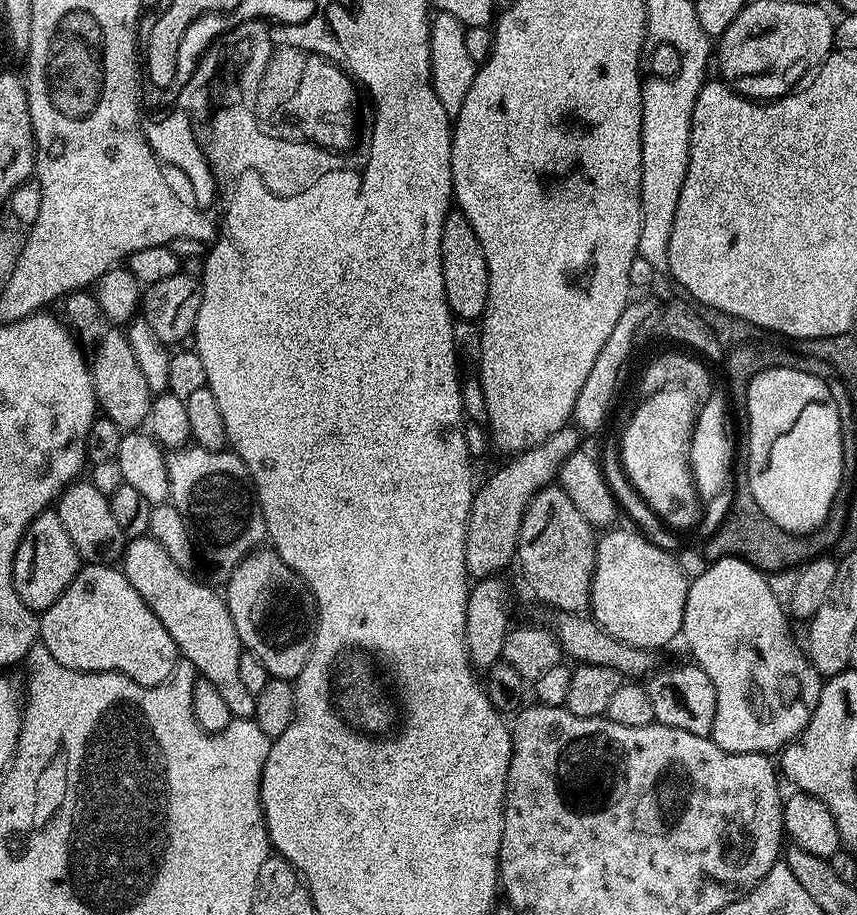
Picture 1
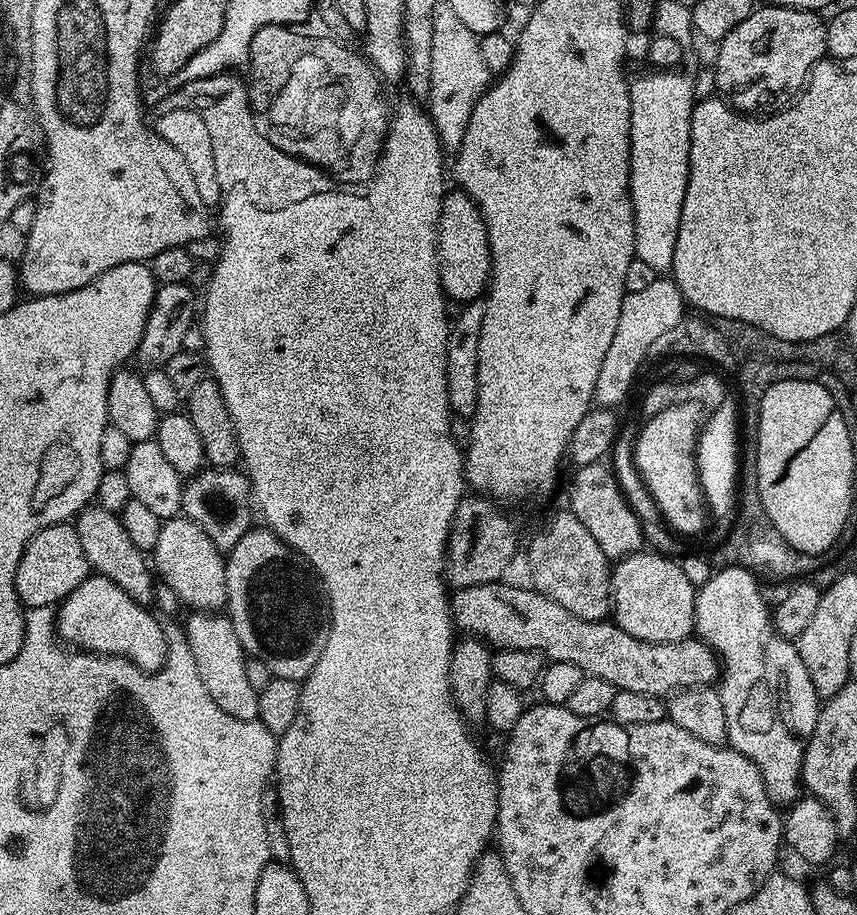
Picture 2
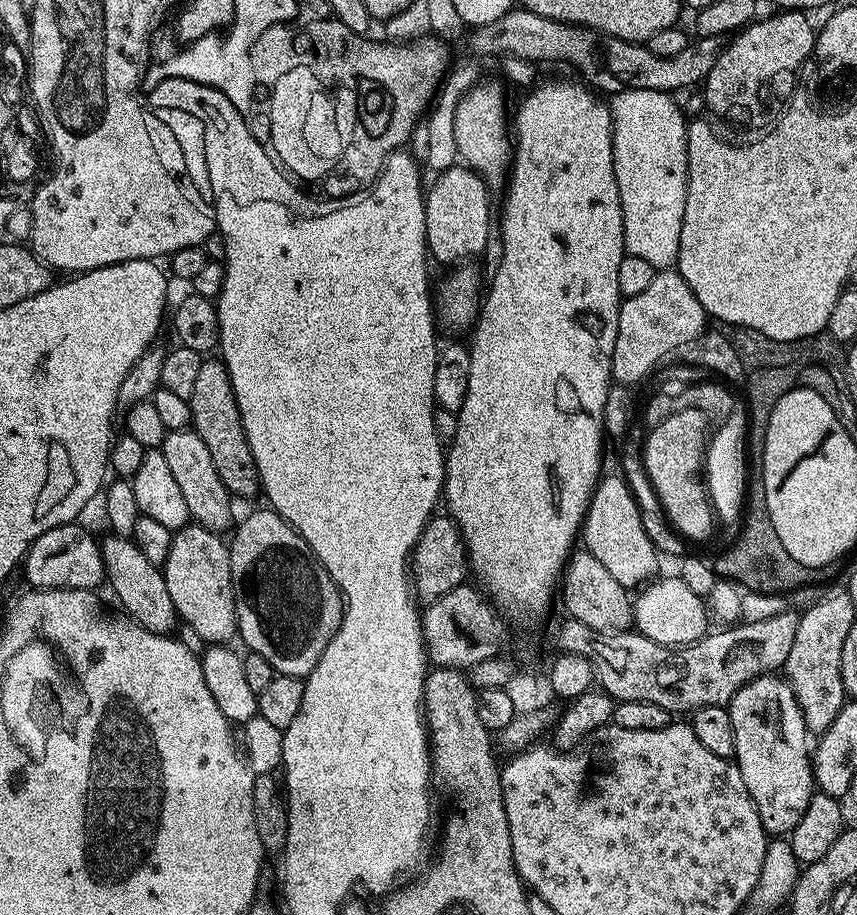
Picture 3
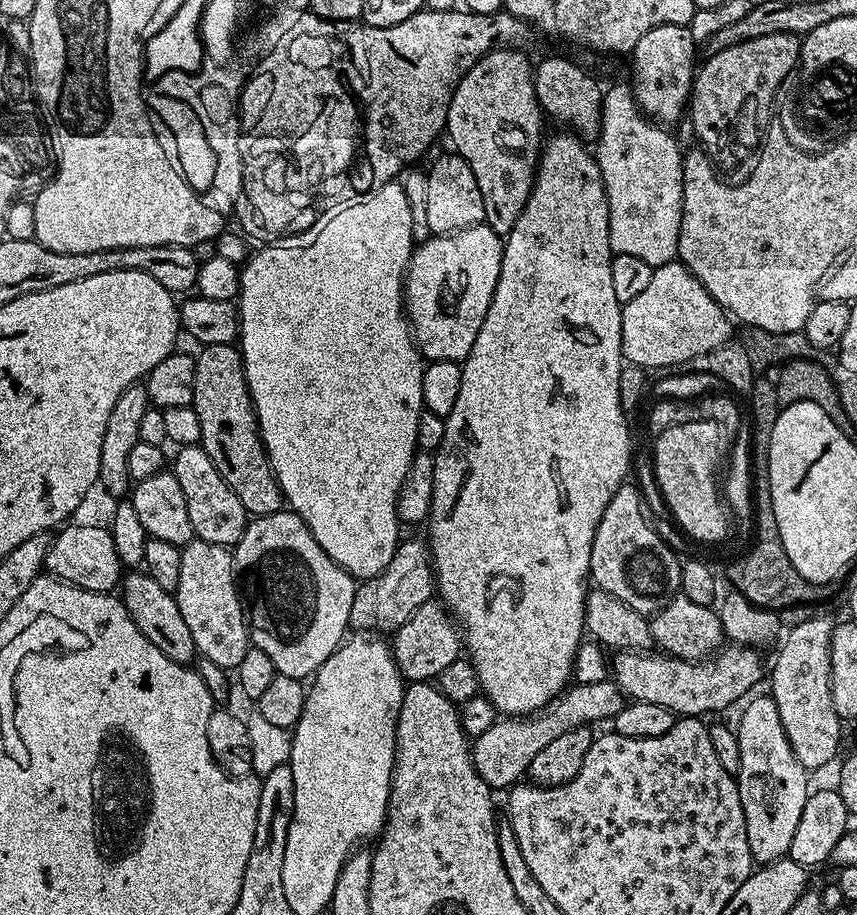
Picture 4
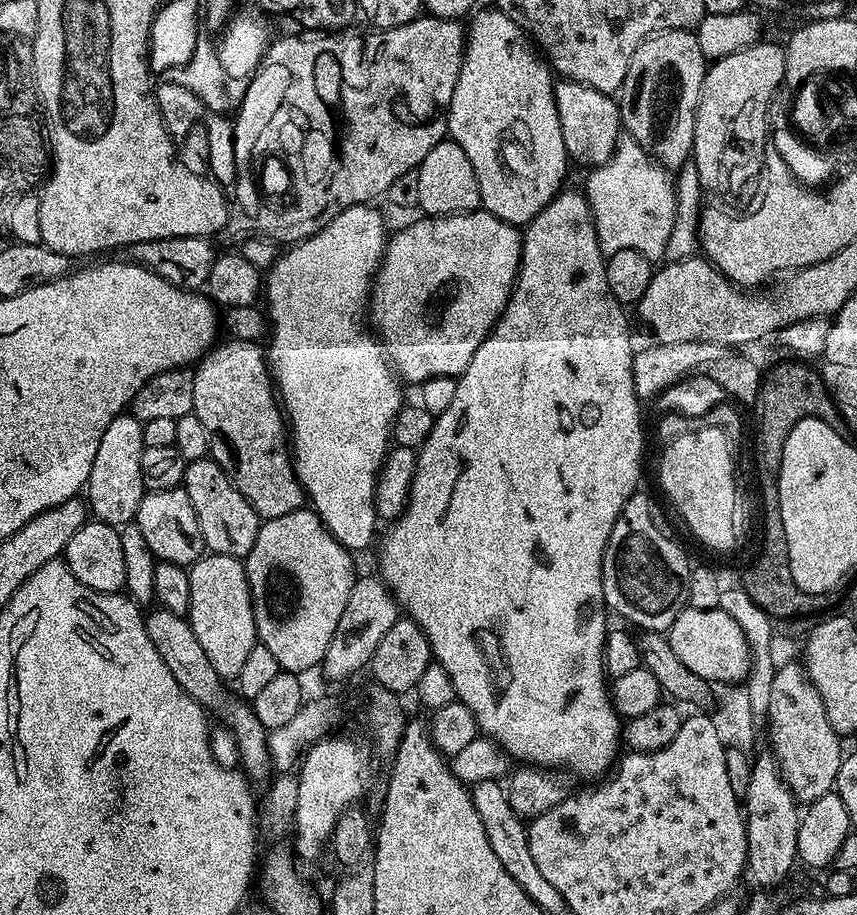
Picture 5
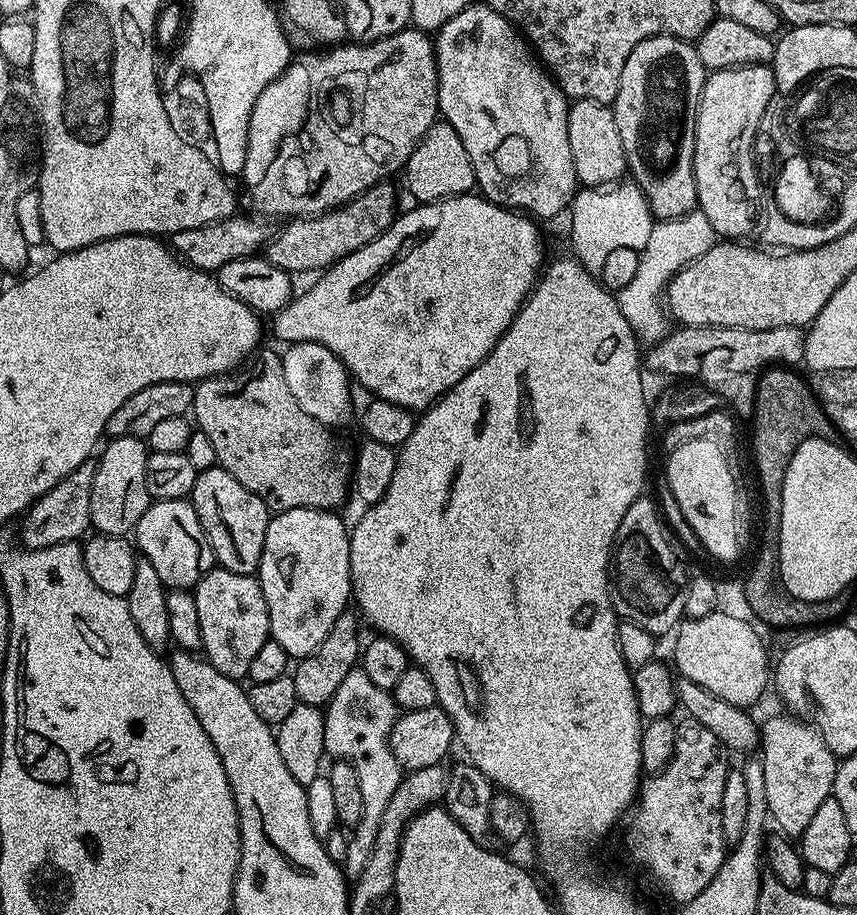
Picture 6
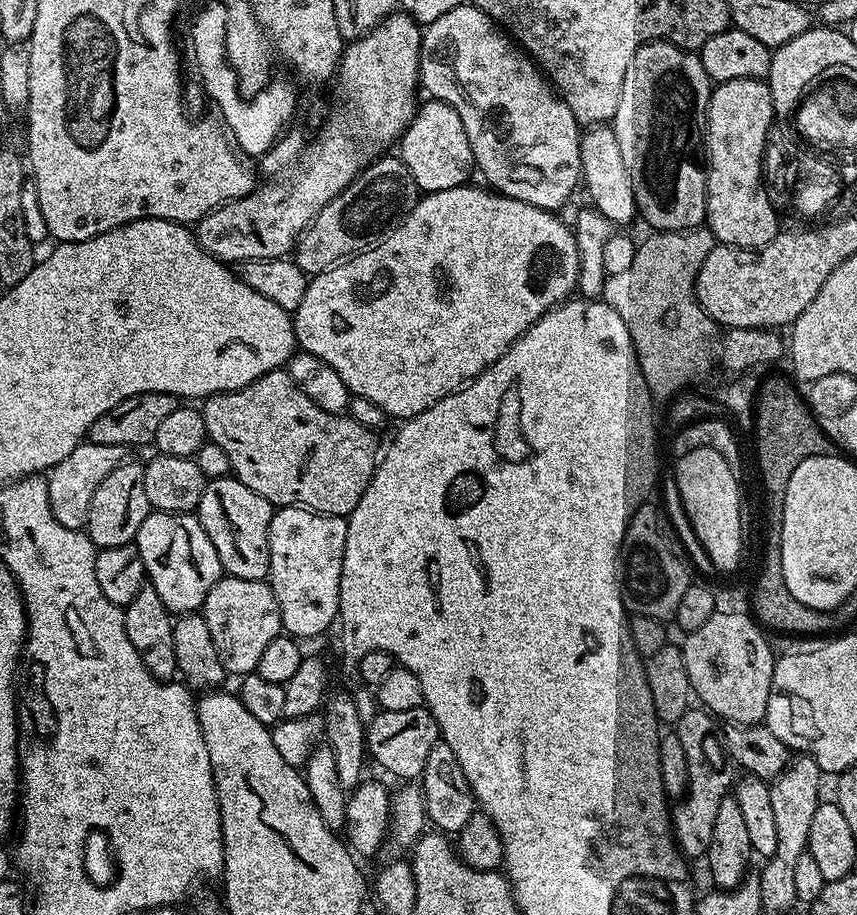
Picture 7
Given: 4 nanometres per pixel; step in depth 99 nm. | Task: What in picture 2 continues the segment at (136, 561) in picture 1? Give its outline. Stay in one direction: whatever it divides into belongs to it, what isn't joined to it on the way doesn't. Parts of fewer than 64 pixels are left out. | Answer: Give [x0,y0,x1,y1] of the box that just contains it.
[184,612,257,721]

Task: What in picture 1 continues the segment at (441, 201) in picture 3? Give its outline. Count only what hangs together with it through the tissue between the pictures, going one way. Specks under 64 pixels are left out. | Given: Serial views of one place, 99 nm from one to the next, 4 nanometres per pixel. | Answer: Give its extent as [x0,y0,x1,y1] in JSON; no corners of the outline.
[442,210,488,321]

